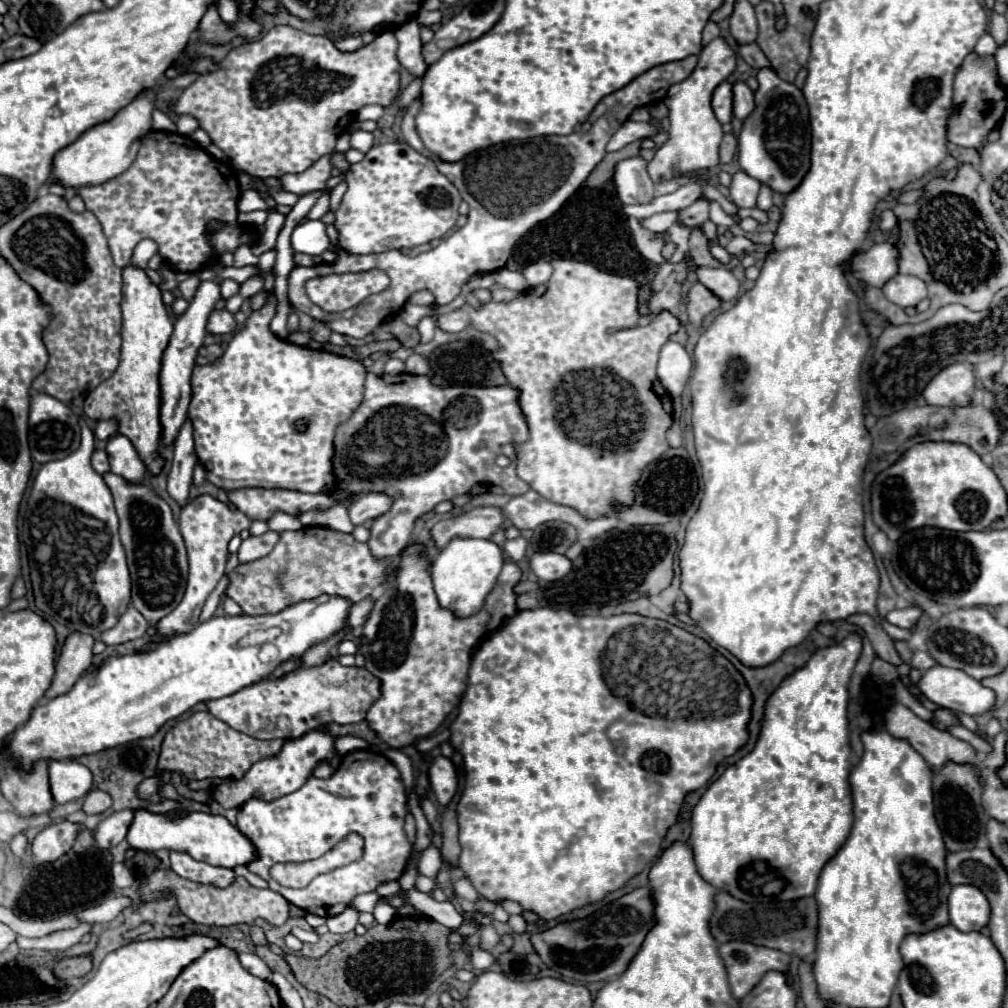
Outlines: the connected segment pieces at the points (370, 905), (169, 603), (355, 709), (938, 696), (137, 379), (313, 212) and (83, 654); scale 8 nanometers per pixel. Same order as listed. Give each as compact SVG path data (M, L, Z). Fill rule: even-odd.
M367 892L367 894L359 894L351 900L351 908L357 912L373 912L375 904L379 902L379 896L375 892Z
M105 472L103 480L113 494L119 516L121 542L127 554L133 582L131 604L149 620L149 634L153 634L155 622L169 614L183 598L187 586L185 542L169 504L161 496L157 496L147 482L127 482L123 476L117 476L113 472Z
M327 660L319 668L299 668L283 678L251 684L231 696L207 702L209 712L231 728L259 740L293 740L325 724L353 724L367 716L371 704L381 696L381 680L367 668L341 666Z
M933 666L919 678L921 694L933 704L949 710L957 710L969 716L985 714L995 702L995 692L981 686L975 678L961 670Z
M133 266L123 268L121 310L123 310L123 326L121 326L123 346L121 346L119 366L113 372L113 376L105 380L105 384L99 384L95 390L91 390L83 410L91 420L115 420L117 432L131 440L147 472L159 476L159 472L165 466L165 458L159 454L161 434L163 434L163 426L159 418L161 416L159 372L161 372L163 352L173 332L173 324L161 300L161 290L147 278L145 270L141 268L133 268ZM151 318L159 318L159 326Z
M325 194L325 196L321 196L321 198L317 200L317 204L309 210L307 218L309 218L309 220L317 220L317 218L321 218L321 216L327 214L327 212L329 212L329 194Z
M73 632L67 638L65 648L57 660L57 672L45 696L51 700L69 692L69 688L73 688L81 674L91 666L91 662L93 662L93 638L87 634Z

